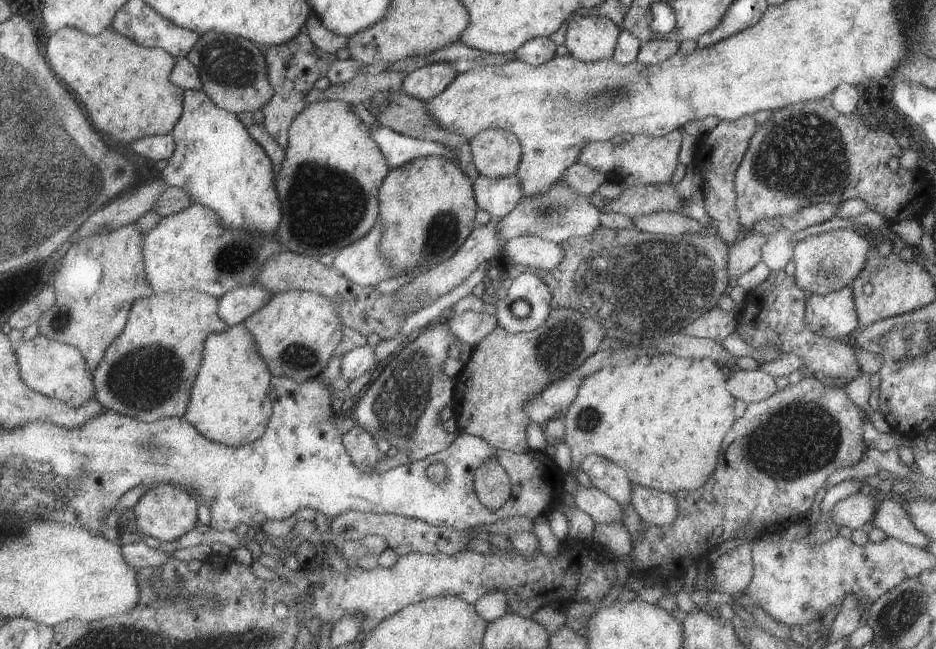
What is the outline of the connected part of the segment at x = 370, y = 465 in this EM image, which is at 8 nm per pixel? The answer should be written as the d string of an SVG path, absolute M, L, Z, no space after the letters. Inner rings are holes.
M354 424L345 434L340 435L343 446L350 456L352 465L362 473L375 470L376 462L385 456L377 450L376 440L366 430Z

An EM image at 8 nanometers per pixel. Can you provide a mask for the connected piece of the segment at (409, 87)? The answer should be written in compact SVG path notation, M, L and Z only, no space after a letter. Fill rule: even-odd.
M433 63L406 73L401 92L427 102L443 92L457 73L447 63Z

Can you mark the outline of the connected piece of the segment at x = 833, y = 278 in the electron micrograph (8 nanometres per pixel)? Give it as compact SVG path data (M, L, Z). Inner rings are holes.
M851 227L805 237L795 242L792 250L795 284L806 294L820 295L849 286L866 264L871 252L869 242Z

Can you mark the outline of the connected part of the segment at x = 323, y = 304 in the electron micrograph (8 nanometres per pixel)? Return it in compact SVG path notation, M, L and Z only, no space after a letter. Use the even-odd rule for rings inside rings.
M290 290L271 294L265 306L241 324L251 333L256 349L273 377L289 377L295 382L321 375L342 337L342 324L332 304L322 294Z

